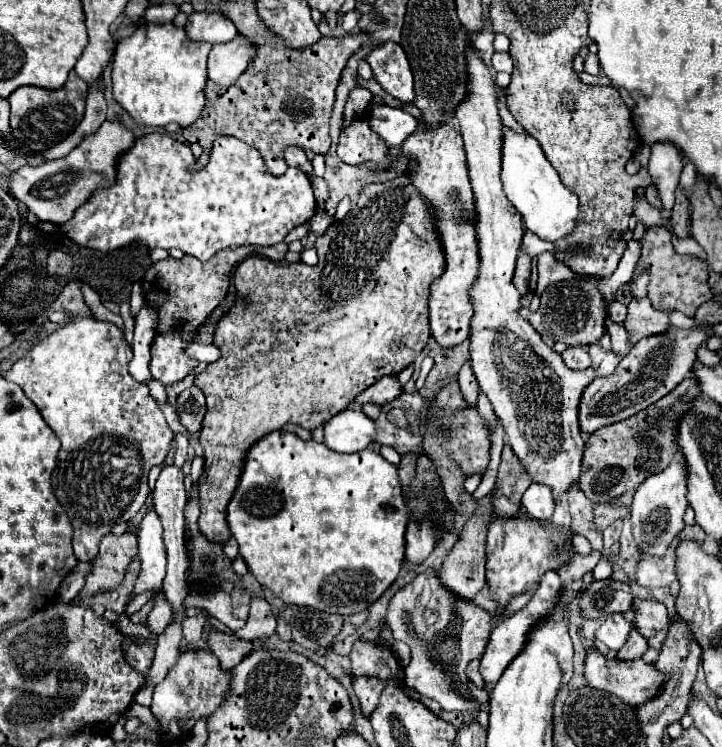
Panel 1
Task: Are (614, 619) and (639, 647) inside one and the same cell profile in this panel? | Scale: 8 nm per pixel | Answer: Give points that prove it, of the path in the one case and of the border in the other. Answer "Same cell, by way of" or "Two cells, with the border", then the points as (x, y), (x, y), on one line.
Two cells, with the border (617, 652), (625, 645), (625, 642), (627, 642), (627, 640), (629, 639), (629, 634), (632, 627)

